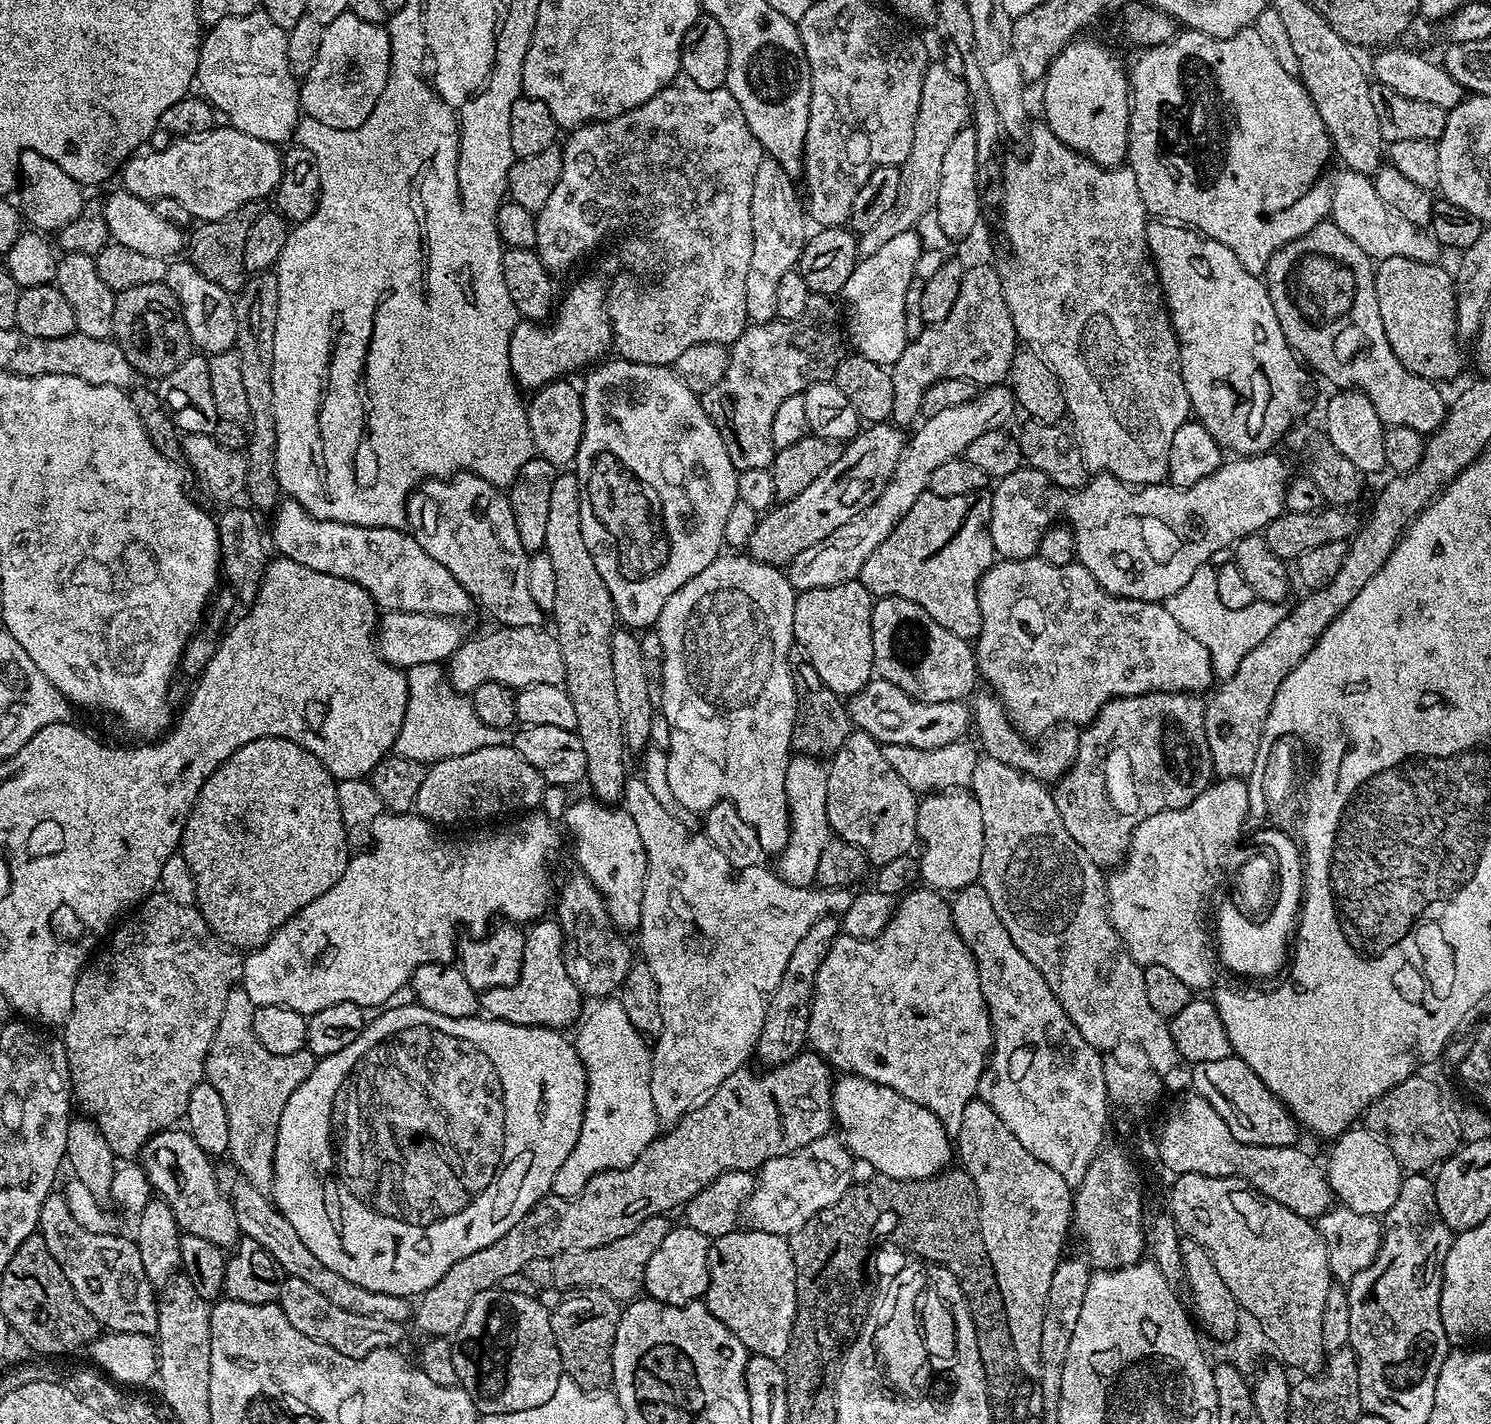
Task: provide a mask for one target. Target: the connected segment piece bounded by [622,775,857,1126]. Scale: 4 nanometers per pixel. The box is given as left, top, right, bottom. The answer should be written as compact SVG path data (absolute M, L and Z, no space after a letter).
M629 775L625 779L622 807L630 814L630 818L634 818L634 823L638 825L638 834L642 838L642 846L646 846L646 890L642 894L642 918L638 935L640 935L640 948L644 951L643 963L648 965L648 969L654 974L654 980L658 982L658 1006L662 1010L662 1030L651 1049L650 1096L654 1098L654 1110L661 1125L671 1126L688 1112L693 1112L695 1108L705 1104L712 1097L712 1092L718 1090L718 1086L722 1086L722 1082L726 1082L730 1074L734 1074L734 1070L745 1067L749 1063L748 1059L753 1059L756 1042L760 1039L760 1031L766 1018L768 999L774 994L778 982L782 982L782 974L786 974L786 962L790 962L790 954L794 954L794 946L798 946L806 930L810 930L810 926L814 926L814 922L818 922L823 916L843 914L846 910L850 910L850 902L854 902L857 889L855 887L826 889L819 886L799 888L785 882L773 869L771 872L760 864L737 866L730 863L726 854L722 854L722 850L718 850L718 846L714 846L714 842L710 842L703 831L691 832L675 816L677 813L673 809L662 806L662 802L658 802L658 798L650 794L650 786L646 786L646 782L639 775Z

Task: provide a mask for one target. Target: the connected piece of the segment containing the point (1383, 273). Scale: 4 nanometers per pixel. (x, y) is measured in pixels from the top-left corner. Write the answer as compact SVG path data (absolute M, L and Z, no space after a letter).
M1386 258L1379 261L1375 265L1376 269L1376 297L1378 298L1378 306L1382 314L1382 326L1386 330L1386 338L1390 342L1390 346L1394 350L1394 354L1398 358L1398 362L1402 362L1402 366L1406 366L1408 372L1418 374L1427 380L1434 380L1437 382L1445 382L1444 380L1452 380L1460 372L1460 348L1458 337L1456 335L1456 285L1454 283L1454 276L1451 271L1448 272L1444 268L1439 268L1439 263L1433 262L1427 264L1421 260L1411 260L1410 258Z

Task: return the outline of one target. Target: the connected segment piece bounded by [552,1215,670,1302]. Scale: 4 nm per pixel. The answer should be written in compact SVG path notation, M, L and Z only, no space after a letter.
M667 1215L655 1216L642 1222L638 1230L626 1234L626 1238L618 1238L606 1246L594 1246L594 1250L566 1250L552 1257L553 1285L556 1288L568 1288L564 1290L593 1288L613 1301L631 1302L637 1299L644 1292L646 1262L650 1262L654 1250L662 1246L662 1238L666 1238L668 1233L668 1219Z

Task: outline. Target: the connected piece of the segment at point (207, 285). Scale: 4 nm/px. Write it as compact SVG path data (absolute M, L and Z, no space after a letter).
M176 258L168 265L168 289L175 292L186 326L190 330L193 345L201 353L225 352L236 347L238 322L236 321L236 302L233 293L227 292L218 282L210 282L187 259Z

